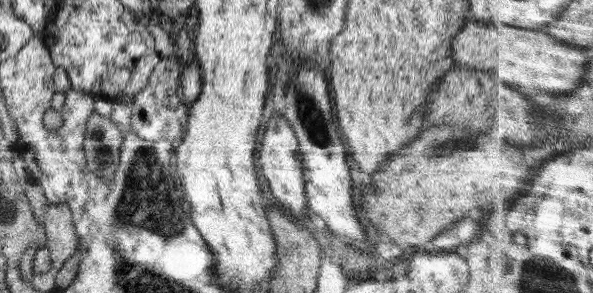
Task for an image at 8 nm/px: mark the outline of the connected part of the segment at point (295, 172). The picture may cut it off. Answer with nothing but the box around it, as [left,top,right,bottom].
[258,115,309,222]

